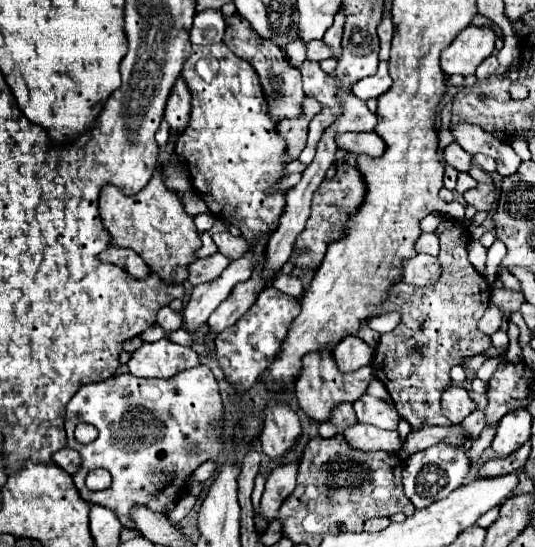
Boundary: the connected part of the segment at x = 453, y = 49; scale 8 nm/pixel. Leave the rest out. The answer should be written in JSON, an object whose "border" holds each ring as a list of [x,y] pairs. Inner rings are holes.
{"border":[[[467,25],[441,53],[441,69],[447,75],[473,75],[475,69],[495,49],[495,33],[489,25]]]}

